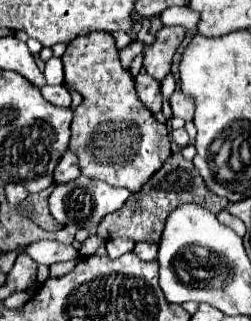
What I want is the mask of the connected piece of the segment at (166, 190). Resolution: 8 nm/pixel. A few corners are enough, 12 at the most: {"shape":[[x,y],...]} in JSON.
{"shape":[[171,154],[119,212],[97,226],[103,240],[159,244],[181,204],[227,208],[193,162]]}

